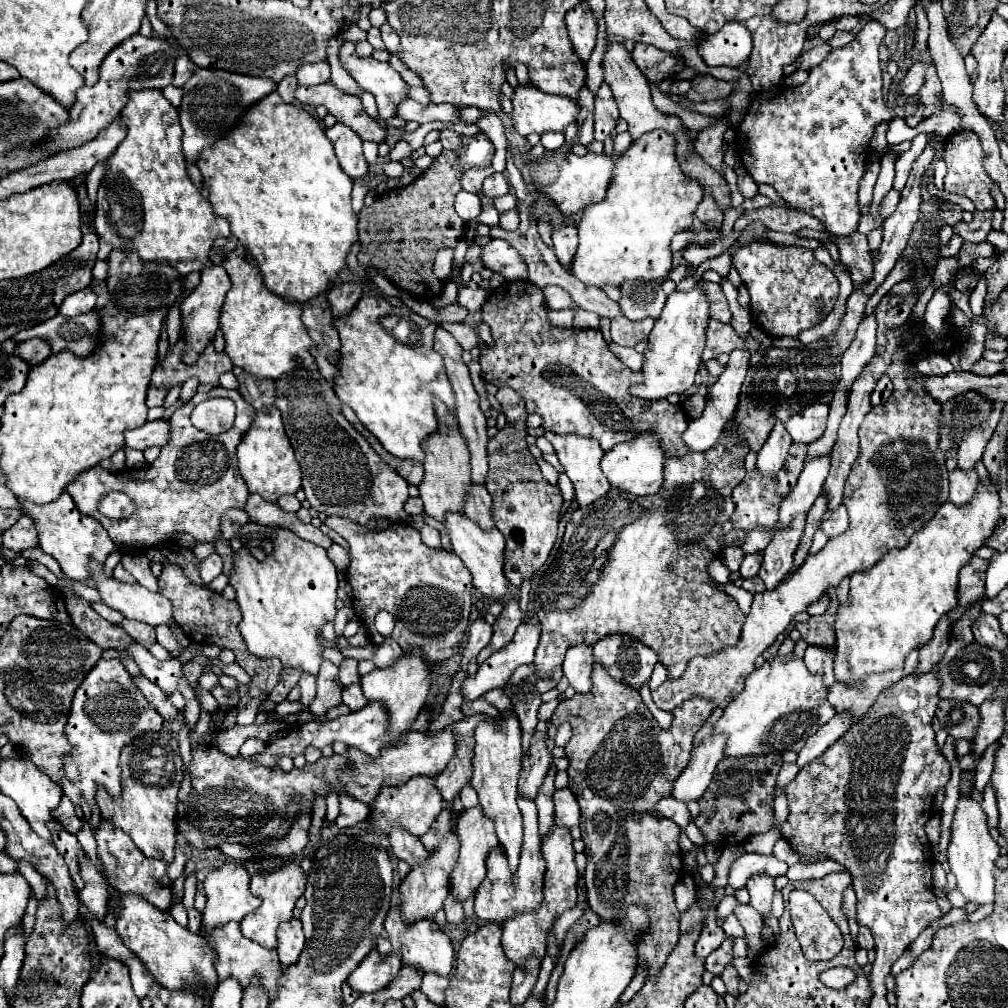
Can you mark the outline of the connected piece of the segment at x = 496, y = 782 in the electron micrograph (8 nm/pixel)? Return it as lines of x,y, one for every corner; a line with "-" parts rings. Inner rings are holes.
513,713
505,719
499,719
497,725
477,725
475,729
475,755
473,755
473,779
471,787
479,795
479,803
483,807
485,817
495,823
497,839
507,855
511,873
517,871
519,853
523,843
523,827
521,827
521,811
517,807
517,779
521,773
521,727
-
497,725
505,729
505,733
497,733

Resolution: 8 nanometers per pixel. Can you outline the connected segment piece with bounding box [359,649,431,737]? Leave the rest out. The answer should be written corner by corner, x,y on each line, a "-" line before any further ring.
417,649
403,653
403,657
387,667
387,669
373,669
371,673
361,677
361,689
367,701
379,701
385,705
387,715
389,715
389,727
387,733
393,737
399,737
403,733
407,733
411,729
411,725
415,723
417,715
421,713
425,699
429,695
429,687
431,687
431,667
427,661
421,659
421,653
417,653

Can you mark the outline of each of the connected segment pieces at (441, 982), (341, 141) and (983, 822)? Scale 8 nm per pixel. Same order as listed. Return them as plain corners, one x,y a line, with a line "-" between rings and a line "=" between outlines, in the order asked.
425,975
423,977
423,985
421,985
421,991
427,995
427,999
439,1007
443,1007
445,1003
445,989
449,985
449,979
447,977
439,977
439,975
=
335,123
325,133
327,133
327,137
331,139
331,143
335,147
335,155
339,159
341,169
351,179
363,177
367,173
369,165
367,165
367,161
363,157
361,139
357,137
357,133
353,133
353,129
349,129
347,125
341,125
341,123
=
961,781
961,797
955,809
955,819
953,819
953,831
951,831
951,843
947,849
949,855
949,865
953,875
957,877
957,889
963,893
967,903
975,903
977,907
993,903
995,897
995,863
999,859
999,845
991,839
989,827
987,827
987,817
983,809
969,801
967,795
973,789
971,783

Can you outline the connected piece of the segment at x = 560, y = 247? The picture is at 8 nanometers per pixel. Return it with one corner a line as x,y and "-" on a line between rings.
563,221
559,227
553,229
553,249
557,253
557,259
565,263
569,269
573,261
573,253
577,249
577,229
573,223

